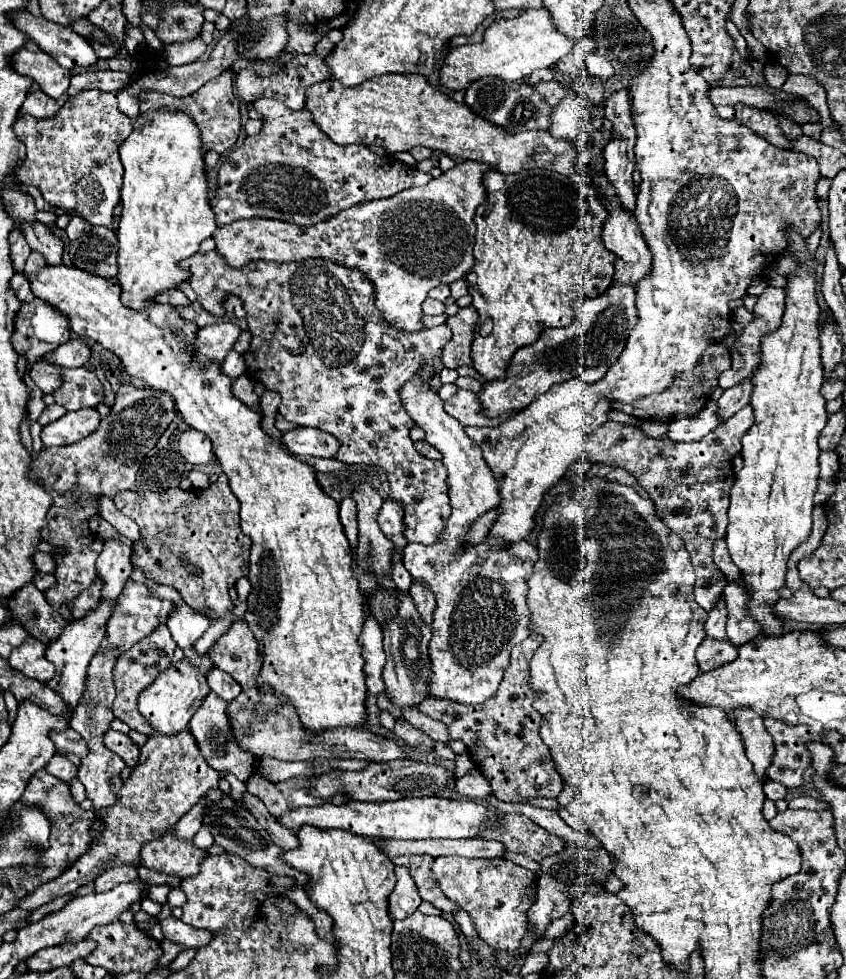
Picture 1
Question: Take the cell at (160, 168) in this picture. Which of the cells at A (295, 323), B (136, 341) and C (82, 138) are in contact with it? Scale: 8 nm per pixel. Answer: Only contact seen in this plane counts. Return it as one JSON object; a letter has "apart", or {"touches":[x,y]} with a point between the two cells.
{"A":{"touches":[185,268]},"B":{"touches":[124,304]},"C":{"touches":[120,159]}}

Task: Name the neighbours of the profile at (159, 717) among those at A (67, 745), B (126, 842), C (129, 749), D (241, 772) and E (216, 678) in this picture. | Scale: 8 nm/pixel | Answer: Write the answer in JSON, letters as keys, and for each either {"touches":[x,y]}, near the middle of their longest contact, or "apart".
{"A":"apart","B":{"touches":[169,734]},"C":"apart","D":{"touches":[196,709]},"E":{"touches":[207,684]}}

